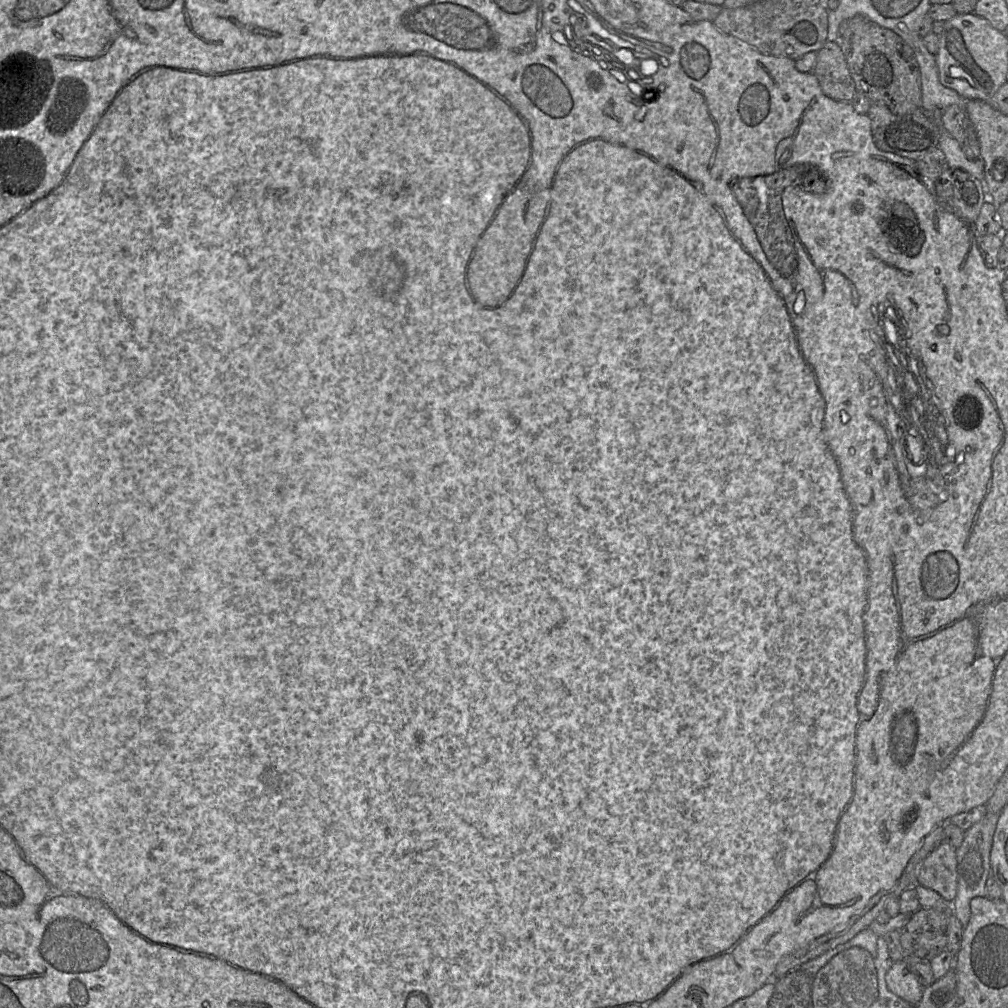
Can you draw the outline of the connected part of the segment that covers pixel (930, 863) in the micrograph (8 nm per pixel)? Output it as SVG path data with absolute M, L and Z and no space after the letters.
M942 842L917 869L917 884L936 891L950 903L958 890L956 849Z

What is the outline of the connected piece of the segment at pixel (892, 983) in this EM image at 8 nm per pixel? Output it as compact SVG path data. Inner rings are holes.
M906 961L893 962L885 977L889 990L915 1006L920 1001L924 987L911 972Z

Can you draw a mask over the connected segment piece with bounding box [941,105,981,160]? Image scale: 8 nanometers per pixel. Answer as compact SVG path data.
M952 105L945 108L941 115L941 127L957 140L968 159L981 158L979 140L964 106Z

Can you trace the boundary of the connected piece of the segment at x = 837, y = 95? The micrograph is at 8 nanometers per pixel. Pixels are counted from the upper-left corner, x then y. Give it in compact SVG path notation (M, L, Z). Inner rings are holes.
M826 41L817 51L812 73L824 95L838 102L850 103L856 93L844 54L835 41Z

